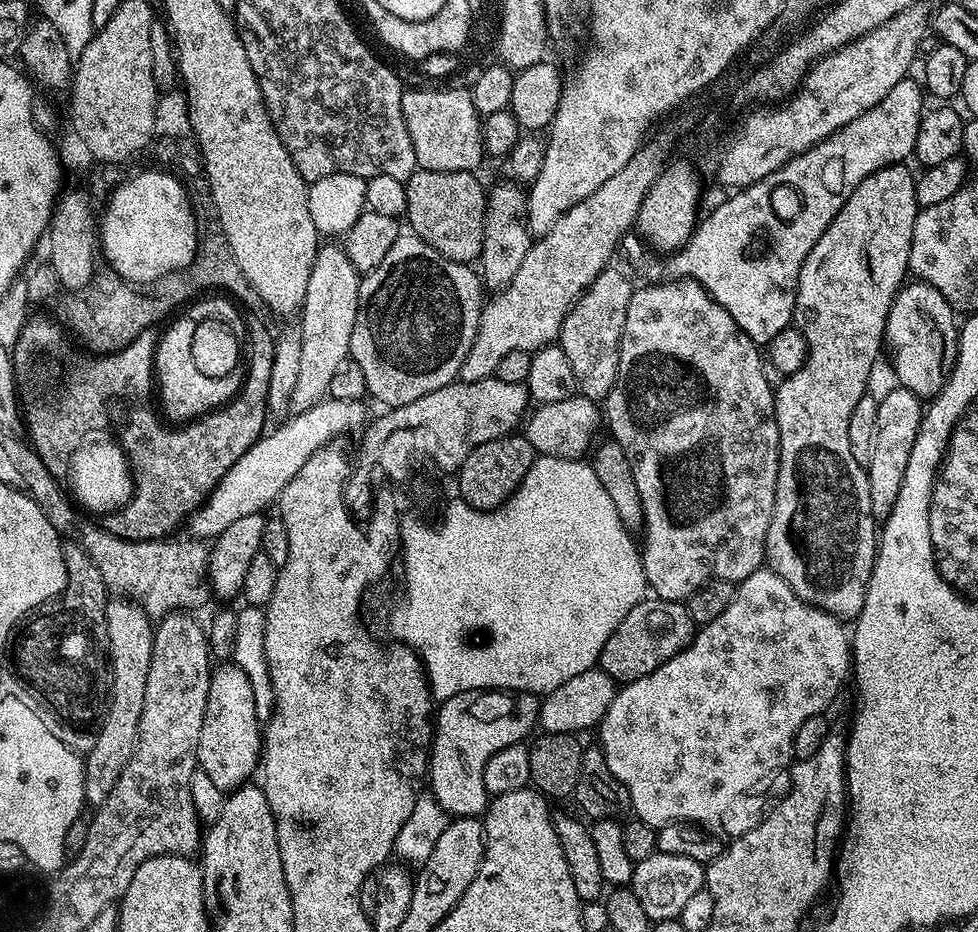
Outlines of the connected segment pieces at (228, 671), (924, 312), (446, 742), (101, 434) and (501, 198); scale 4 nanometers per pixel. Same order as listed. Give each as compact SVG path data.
M224 662L220 669L212 672L212 681L208 691L206 702L206 714L202 718L202 734L198 738L198 750L196 758L199 771L210 776L214 785L222 790L239 788L245 782L251 781L252 771L257 771L262 760L262 720L256 715L256 703L254 702L254 690L250 686L250 678L235 663Z
M921 280L911 282L905 283L892 301L885 320L884 344L890 347L897 383L921 400L930 400L940 392L956 361L958 320L940 291Z
M481 690L463 692L439 705L434 716L427 779L430 784L432 780L430 794L449 817L480 818L488 811L490 797L484 785L486 762L498 750L527 741L533 735L532 727L535 729L540 719L540 701L535 692Z
M104 428L86 431L81 440L73 445L69 453L68 476L77 503L82 503L90 511L98 513L98 516L121 510L132 500L135 492L123 445Z
M508 183L512 184L500 184L493 192L491 190L487 193L484 246L478 259L485 289L503 290L510 282L510 278L518 274L518 266L522 266L522 258L526 258L533 241L526 219L528 197L525 189L519 183Z

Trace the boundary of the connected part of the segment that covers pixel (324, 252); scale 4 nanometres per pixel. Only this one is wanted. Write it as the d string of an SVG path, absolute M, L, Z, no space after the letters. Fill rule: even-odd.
M321 243L317 247L310 282L306 282L304 307L298 313L301 362L291 401L293 413L305 412L325 399L337 367L349 359L350 334L354 334L354 322L358 318L361 279L361 273L356 271L354 262L350 262L347 251L341 245L339 248L336 244Z

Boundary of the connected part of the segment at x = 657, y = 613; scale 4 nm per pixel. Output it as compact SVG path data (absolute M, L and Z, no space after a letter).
M645 598L626 614L626 618L622 618L614 634L610 634L606 646L600 652L598 667L611 680L637 680L658 670L658 666L678 655L687 644L691 644L693 635L692 619L681 601Z

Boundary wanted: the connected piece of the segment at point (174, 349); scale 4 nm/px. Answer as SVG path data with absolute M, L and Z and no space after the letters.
M190 322L185 328L172 328L164 337L162 335L159 337L156 346L154 380L157 385L160 383L160 404L164 407L165 414L169 416L167 419L172 422L188 422L227 404L244 383L243 367L214 377L199 369L195 357L197 330L196 322Z

